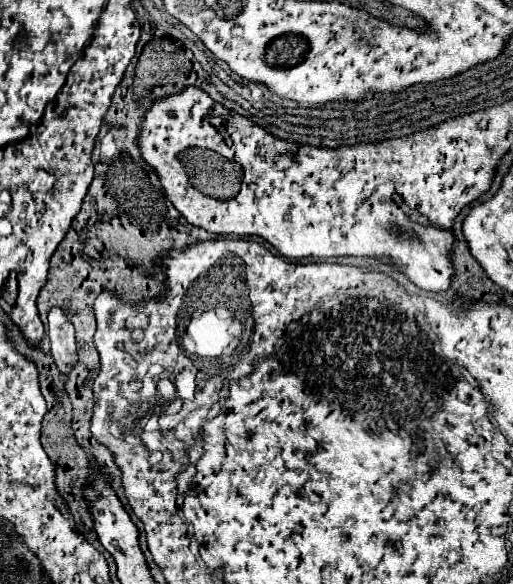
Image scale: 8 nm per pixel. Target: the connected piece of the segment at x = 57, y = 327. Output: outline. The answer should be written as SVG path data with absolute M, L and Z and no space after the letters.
M61 308L49 310L49 324L47 334L51 338L51 354L55 358L57 368L63 374L69 374L77 364L77 342L75 342L75 328L65 316Z

